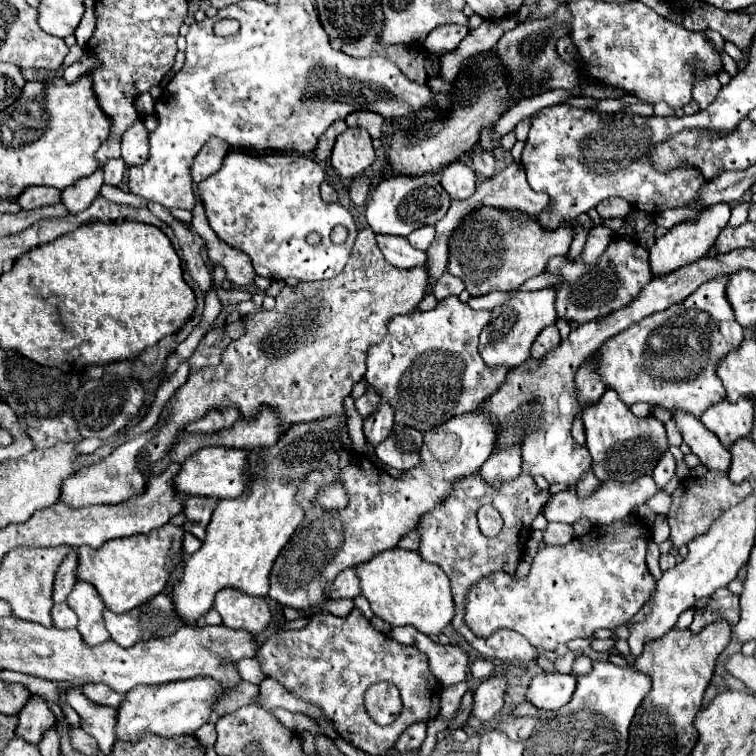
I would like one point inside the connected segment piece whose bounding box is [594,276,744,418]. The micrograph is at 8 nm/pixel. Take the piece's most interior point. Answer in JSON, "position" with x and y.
{"position":[669,358]}

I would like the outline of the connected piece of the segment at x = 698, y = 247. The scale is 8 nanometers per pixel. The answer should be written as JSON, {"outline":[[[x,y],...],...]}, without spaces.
{"outline":[[[714,204],[706,210],[702,210],[698,214],[698,218],[694,218],[690,222],[676,224],[674,228],[670,228],[662,238],[656,238],[654,246],[650,248],[650,272],[654,276],[666,276],[686,264],[692,264],[692,262],[704,258],[708,254],[710,246],[714,244],[714,240],[718,238],[720,230],[728,224],[728,218],[730,218],[730,206]]]}

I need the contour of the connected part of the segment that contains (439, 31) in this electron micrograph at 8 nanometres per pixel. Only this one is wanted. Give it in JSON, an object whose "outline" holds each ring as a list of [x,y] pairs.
{"outline":[[[444,24],[442,28],[434,28],[434,32],[430,32],[430,36],[424,42],[424,48],[434,54],[434,52],[450,52],[454,48],[458,48],[460,40],[468,34],[466,26],[458,26],[458,24]]]}

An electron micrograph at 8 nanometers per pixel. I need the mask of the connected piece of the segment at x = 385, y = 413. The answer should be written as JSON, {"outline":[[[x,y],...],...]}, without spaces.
{"outline":[[[384,400],[384,402],[378,406],[378,410],[376,410],[370,418],[366,418],[366,422],[364,422],[364,436],[366,436],[366,440],[368,440],[372,446],[380,444],[380,442],[386,440],[386,436],[390,434],[392,424],[394,424],[394,410],[392,410],[390,404]]]}

